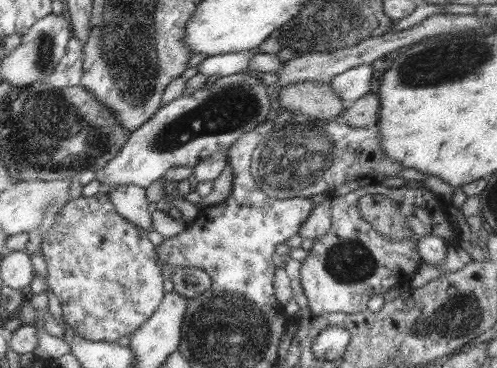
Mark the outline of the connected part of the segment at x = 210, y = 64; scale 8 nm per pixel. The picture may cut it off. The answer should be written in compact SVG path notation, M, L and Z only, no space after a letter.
M257 49L231 52L229 54L216 54L201 60L196 66L196 72L205 78L208 76L226 77L247 70L246 62L257 53Z

